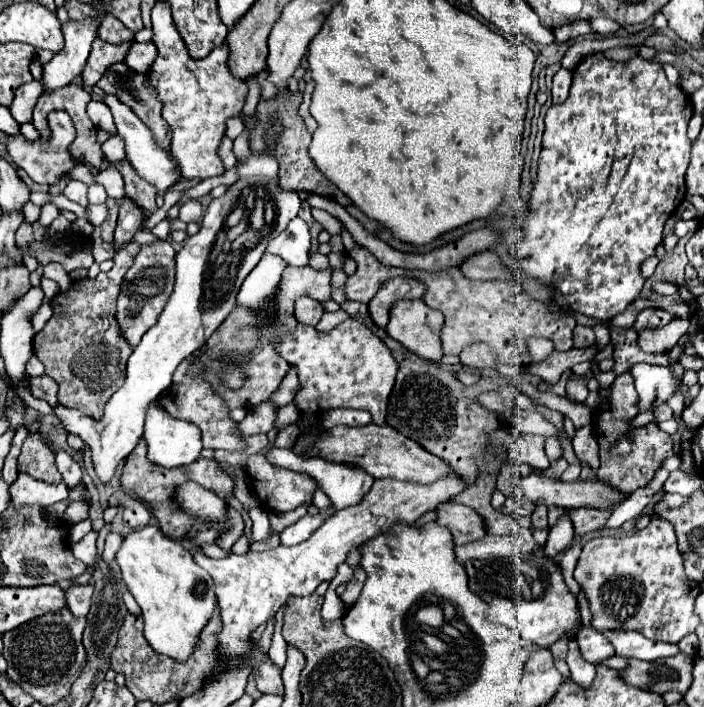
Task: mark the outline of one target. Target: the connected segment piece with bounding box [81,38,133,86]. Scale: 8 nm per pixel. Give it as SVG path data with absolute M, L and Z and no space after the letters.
M95 38L93 42L93 48L91 48L91 56L85 64L85 70L83 70L83 80L85 80L85 86L93 86L97 84L97 80L103 76L103 72L115 64L115 62L123 62L125 60L125 52L129 52L129 44L131 42L125 42L125 44L109 44L105 40L99 40Z

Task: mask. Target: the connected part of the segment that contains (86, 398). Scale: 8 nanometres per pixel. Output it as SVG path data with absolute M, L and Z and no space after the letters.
M137 242L129 244L115 254L115 266L109 272L101 272L95 280L73 282L71 292L57 294L51 300L51 320L33 340L35 356L45 364L45 374L59 384L59 402L95 420L101 420L107 400L125 382L125 364L133 348L117 332L117 320L113 320L113 316L123 276L139 250L141 246Z

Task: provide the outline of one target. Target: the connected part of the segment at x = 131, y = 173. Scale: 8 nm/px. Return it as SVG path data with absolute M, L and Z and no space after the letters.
M123 160L121 164L117 164L115 168L121 172L121 176L123 176L123 180L125 180L125 196L131 198L131 200L135 200L135 204L137 204L139 208L143 208L145 218L147 218L147 214L155 212L155 210L157 210L157 204L155 204L157 190L155 190L149 182L145 182L145 180L131 168L131 164L129 164L127 160Z

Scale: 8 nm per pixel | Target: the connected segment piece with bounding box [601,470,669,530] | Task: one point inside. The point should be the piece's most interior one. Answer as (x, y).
(634, 505)

